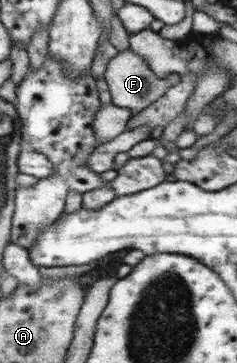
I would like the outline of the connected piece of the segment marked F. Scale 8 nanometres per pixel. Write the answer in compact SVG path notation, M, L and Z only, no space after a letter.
M131 48L124 51L118 51L117 55L112 57L107 64L105 78L108 84L108 91L111 93L112 104L122 108L129 109L132 116L140 113L145 107L155 102L165 89L178 83L178 75L159 78L148 66L146 60L138 54L135 54Z

